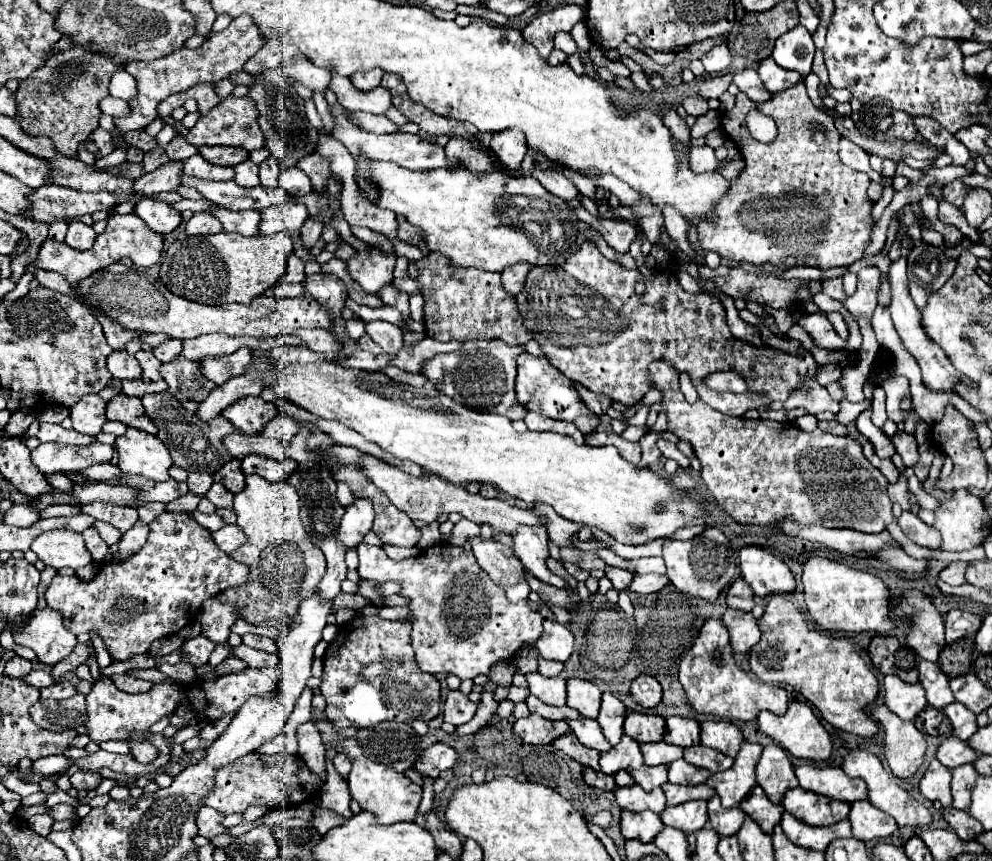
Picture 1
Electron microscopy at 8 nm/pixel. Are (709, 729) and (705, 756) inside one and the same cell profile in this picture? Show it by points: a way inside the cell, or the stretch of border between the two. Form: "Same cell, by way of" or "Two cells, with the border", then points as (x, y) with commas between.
Two cells, with the border (700, 744), (716, 749), (734, 760)

